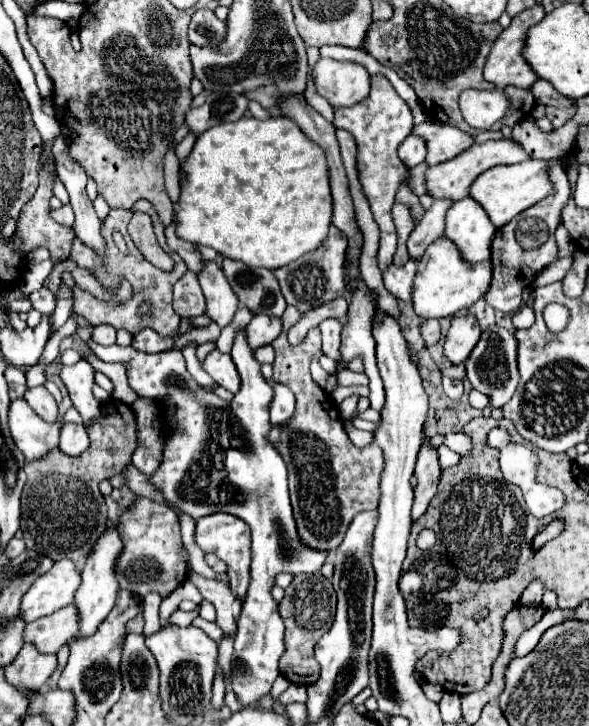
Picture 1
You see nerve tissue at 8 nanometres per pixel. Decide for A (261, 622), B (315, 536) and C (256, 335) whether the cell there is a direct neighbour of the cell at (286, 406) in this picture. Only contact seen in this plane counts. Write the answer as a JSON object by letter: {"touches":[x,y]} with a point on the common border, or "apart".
{"A":{"touches":[270,405]},"B":{"touches":[294,401]},"C":"apart"}

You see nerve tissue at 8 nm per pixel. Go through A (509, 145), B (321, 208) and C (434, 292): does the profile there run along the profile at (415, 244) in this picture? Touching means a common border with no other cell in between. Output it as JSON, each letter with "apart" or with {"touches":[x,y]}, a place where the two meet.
{"A":{"touches":[444,198]},"B":"apart","C":{"touches":[429,244]}}

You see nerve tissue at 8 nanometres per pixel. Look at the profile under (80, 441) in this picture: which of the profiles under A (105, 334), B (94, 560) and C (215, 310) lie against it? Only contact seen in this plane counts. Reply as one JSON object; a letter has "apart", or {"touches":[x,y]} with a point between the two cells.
{"A":"apart","B":"apart","C":"apart"}

